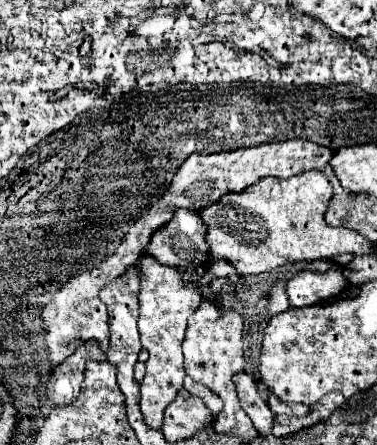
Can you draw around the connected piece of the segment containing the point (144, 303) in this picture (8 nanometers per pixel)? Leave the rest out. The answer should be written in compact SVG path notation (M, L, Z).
M144 253L136 265L140 269L140 319L138 329L142 337L142 345L148 349L150 359L146 361L146 377L144 383L140 383L140 409L144 415L144 421L160 429L164 419L166 405L176 397L176 393L182 389L186 371L184 371L184 355L182 355L182 341L186 333L186 321L188 317L200 307L202 297L198 291L188 289L182 281L182 275L174 267L166 267L158 263L152 255Z

